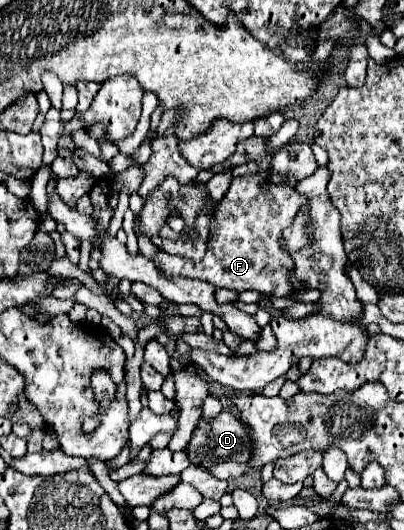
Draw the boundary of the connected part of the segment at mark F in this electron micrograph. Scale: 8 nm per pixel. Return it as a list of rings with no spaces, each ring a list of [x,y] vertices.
[[[265,170],[251,176],[239,176],[233,178],[229,192],[225,192],[215,212],[215,220],[211,224],[211,242],[201,262],[193,264],[187,258],[171,256],[159,250],[149,238],[139,238],[139,250],[143,256],[157,260],[157,266],[165,278],[198,278],[227,290],[257,290],[273,296],[291,296],[293,286],[285,276],[289,270],[293,270],[293,260],[279,246],[279,238],[281,230],[291,226],[293,216],[305,202],[307,198],[299,196],[293,186],[267,186]]]

